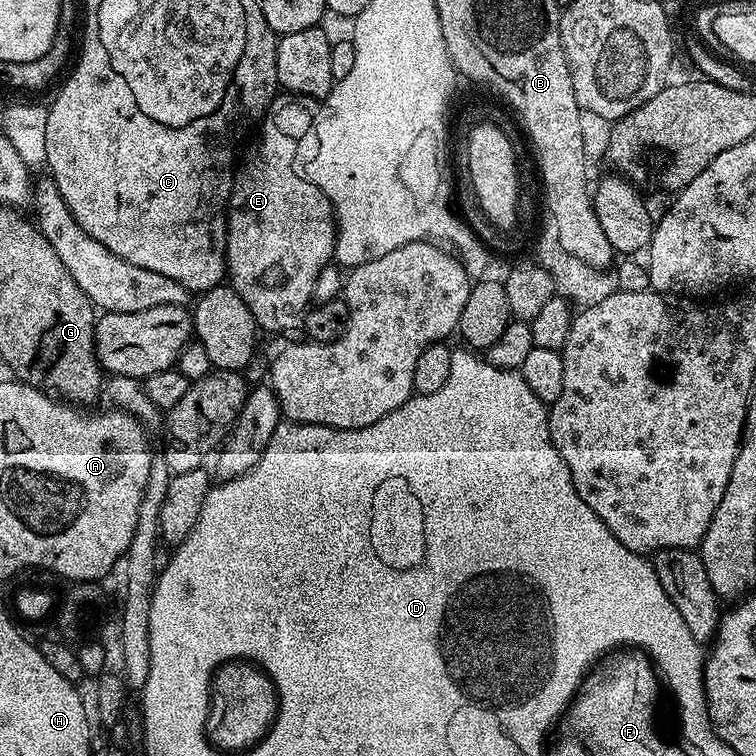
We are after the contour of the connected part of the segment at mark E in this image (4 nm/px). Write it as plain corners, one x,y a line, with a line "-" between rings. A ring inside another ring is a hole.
284,98
279,102
273,103
270,111
263,117
262,123
259,125
258,133
260,137
256,140
256,149
248,156
248,161
244,165
239,165
238,171
235,173
232,181
232,192
228,196
228,209
226,212
228,218
228,263
226,265
226,276
230,281
230,286
238,294
238,298
242,298
242,302
246,302
246,306
250,310
250,314
256,320
257,329
268,332
280,332
283,328
288,328
292,323
299,321
303,317
306,309
313,303
312,291
314,284
318,279
318,274
323,267
330,264
336,250
336,213
332,211
332,203
326,198
326,194
322,194
322,190
318,186
314,186
307,175
298,173
292,169
292,136
288,132
283,132
280,128
304,128
313,123
314,116
310,111
307,112
303,108
301,101
296,98

